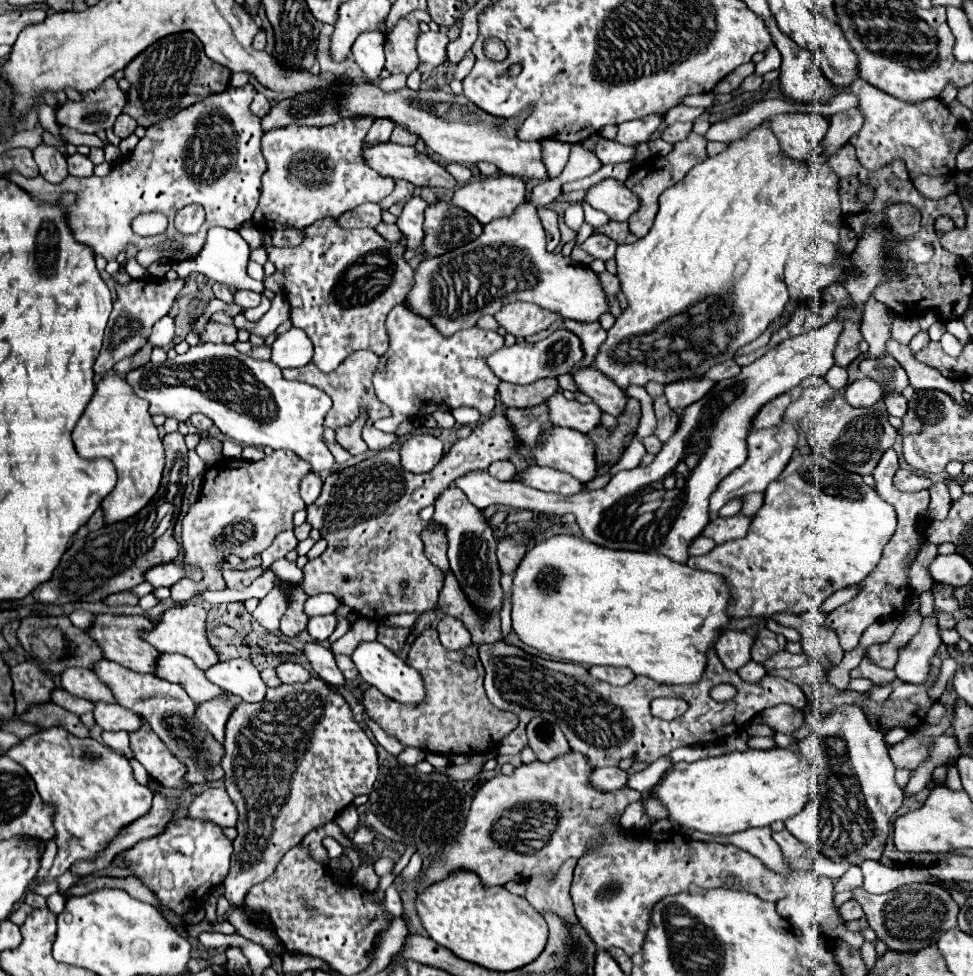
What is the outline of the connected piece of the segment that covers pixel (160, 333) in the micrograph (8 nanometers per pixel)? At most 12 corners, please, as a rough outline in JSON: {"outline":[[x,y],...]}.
{"outline":[[174,318],[154,324],[150,342],[166,348],[174,338]]}

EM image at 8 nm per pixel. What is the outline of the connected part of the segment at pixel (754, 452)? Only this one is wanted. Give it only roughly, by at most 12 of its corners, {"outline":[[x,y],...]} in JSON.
{"outline":[[798,426],[752,432],[748,458],[710,498],[716,514],[732,498],[764,492],[790,462]]}

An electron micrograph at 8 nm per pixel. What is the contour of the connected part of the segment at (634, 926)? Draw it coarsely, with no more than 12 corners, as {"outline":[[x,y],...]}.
{"outline":[[600,834],[576,864],[576,916],[636,954],[654,906],[690,884],[786,898],[734,844]]}

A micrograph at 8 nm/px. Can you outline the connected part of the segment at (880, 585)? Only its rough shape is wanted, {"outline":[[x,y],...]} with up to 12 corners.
{"outline":[[890,448],[872,476],[898,528],[862,592],[828,614],[844,652],[910,598],[906,556],[924,538],[930,494],[896,490]]}

